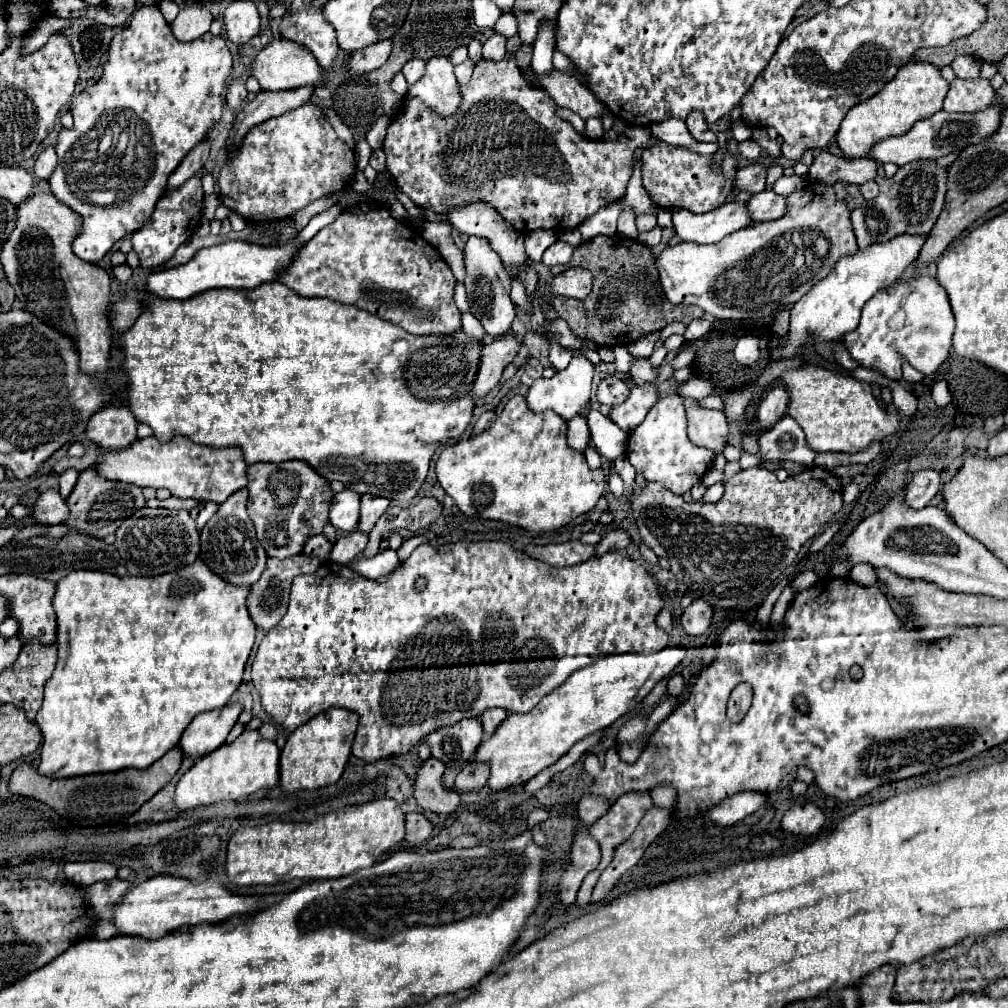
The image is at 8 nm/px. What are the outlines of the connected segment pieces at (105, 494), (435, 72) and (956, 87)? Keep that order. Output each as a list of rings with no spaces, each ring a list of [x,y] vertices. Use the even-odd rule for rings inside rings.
[[[92,465],[84,469],[78,477],[78,483],[70,497],[66,499],[70,507],[70,519],[66,521],[70,527],[80,529],[80,533],[92,535],[92,537],[106,537],[110,533],[116,533],[120,523],[134,515],[140,507],[146,505],[146,499],[142,497],[142,489],[138,485],[128,485],[122,481],[108,481],[106,477],[100,477],[98,469]]]
[[[432,57],[426,63],[424,77],[410,85],[408,95],[402,103],[410,97],[422,99],[436,115],[452,117],[456,109],[460,109],[460,85],[454,77],[454,65],[448,57]]]
[[[960,79],[950,83],[950,91],[944,99],[944,111],[950,113],[974,113],[986,109],[994,99],[994,89],[986,79]]]

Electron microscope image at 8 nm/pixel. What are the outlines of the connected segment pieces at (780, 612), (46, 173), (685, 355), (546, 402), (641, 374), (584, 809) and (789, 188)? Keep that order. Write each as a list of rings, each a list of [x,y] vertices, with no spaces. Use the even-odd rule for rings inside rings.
[[[786,585],[784,587],[784,591],[782,591],[782,595],[778,597],[778,600],[776,601],[771,616],[770,616],[770,624],[773,626],[778,626],[785,614],[785,610],[788,606],[788,603],[790,602],[790,599],[794,597],[792,595],[794,593],[794,587],[792,585]]]
[[[46,147],[46,149],[38,155],[38,159],[36,159],[36,165],[34,165],[36,177],[40,177],[40,179],[50,179],[50,175],[52,175],[54,169],[56,169],[56,163],[58,163],[58,159],[56,159],[54,147]]]
[[[687,349],[680,352],[672,361],[672,366],[674,369],[682,368],[689,365],[694,359],[695,350]]]
[[[574,357],[570,361],[570,365],[564,371],[558,371],[552,379],[538,379],[534,381],[534,385],[528,389],[526,393],[526,403],[532,411],[540,413],[540,411],[554,411],[558,413],[562,419],[570,421],[572,417],[580,415],[588,405],[590,405],[590,383],[592,383],[592,371],[594,365],[586,359],[586,357]]]
[[[638,359],[630,369],[630,377],[636,385],[644,385],[656,377],[656,367],[652,367],[646,359]]]
[[[582,797],[580,803],[578,803],[578,817],[580,817],[586,825],[594,823],[596,819],[600,819],[606,811],[608,811],[608,809],[606,809],[606,801],[604,801],[604,799],[600,801],[600,799],[592,799],[592,797]]]
[[[792,175],[792,177],[780,177],[776,183],[774,183],[774,191],[776,193],[780,193],[780,195],[790,195],[790,193],[794,193],[794,189],[802,189],[804,187],[804,179],[802,177],[798,177],[798,175]]]

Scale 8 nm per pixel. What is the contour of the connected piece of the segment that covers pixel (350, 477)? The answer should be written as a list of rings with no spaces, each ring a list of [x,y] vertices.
[[[276,281],[264,283],[256,289],[208,289],[184,301],[154,297],[150,291],[142,289],[136,291],[136,299],[142,303],[142,313],[138,315],[134,325],[118,337],[118,347],[124,353],[122,367],[128,383],[128,401],[130,401],[128,407],[132,415],[138,419],[138,423],[150,425],[154,437],[158,437],[164,443],[168,443],[176,435],[186,435],[194,443],[204,443],[212,447],[238,445],[242,447],[248,465],[260,461],[280,463],[288,459],[302,459],[328,481],[338,479],[348,489],[360,495],[370,493],[370,495],[398,499],[406,503],[418,493],[420,485],[424,483],[436,445],[445,445],[448,439],[460,437],[470,423],[474,401],[468,397],[468,391],[478,371],[482,345],[468,339],[464,331],[460,333],[456,331],[454,335],[448,337],[444,335],[414,337],[388,321],[380,321],[378,317],[360,311],[358,307],[342,305],[330,299],[300,297],[298,293],[294,293],[292,289]]]

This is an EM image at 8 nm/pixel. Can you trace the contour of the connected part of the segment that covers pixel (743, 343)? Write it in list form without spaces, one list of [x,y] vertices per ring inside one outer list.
[[[742,335],[734,349],[736,361],[740,365],[754,365],[760,361],[760,339],[756,335]]]

